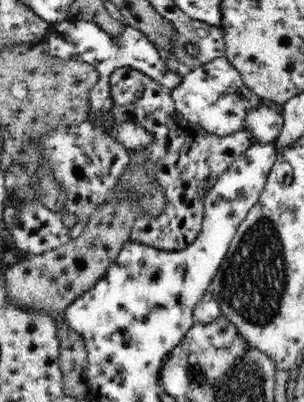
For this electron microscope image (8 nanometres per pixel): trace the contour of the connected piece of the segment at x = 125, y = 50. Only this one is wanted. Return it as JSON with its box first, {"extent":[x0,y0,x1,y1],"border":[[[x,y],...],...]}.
{"extent":[42,17,182,124],"border":[[[70,17],[51,26],[44,36],[42,43],[48,56],[53,56],[64,61],[80,60],[96,68],[99,74],[99,80],[90,91],[87,114],[88,119],[92,119],[93,116],[97,120],[97,124],[100,124],[100,117],[96,117],[96,114],[102,114],[103,111],[112,108],[110,74],[116,68],[122,68],[122,66],[135,68],[142,72],[142,74],[149,76],[152,80],[155,80],[158,84],[161,84],[168,92],[171,92],[174,88],[178,88],[178,84],[182,82],[182,75],[176,73],[176,71],[168,71],[166,69],[166,61],[160,55],[161,51],[150,42],[147,35],[130,25],[126,25],[124,32],[120,36],[110,36],[94,21]]]}

